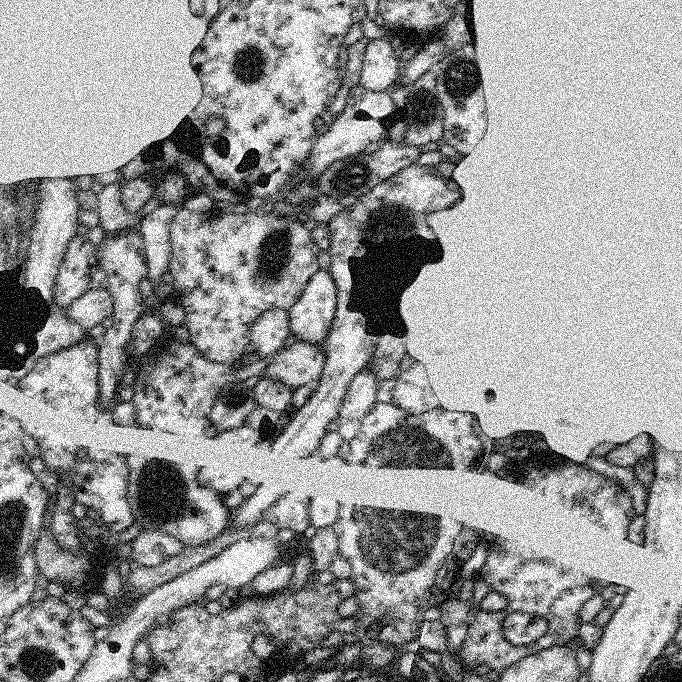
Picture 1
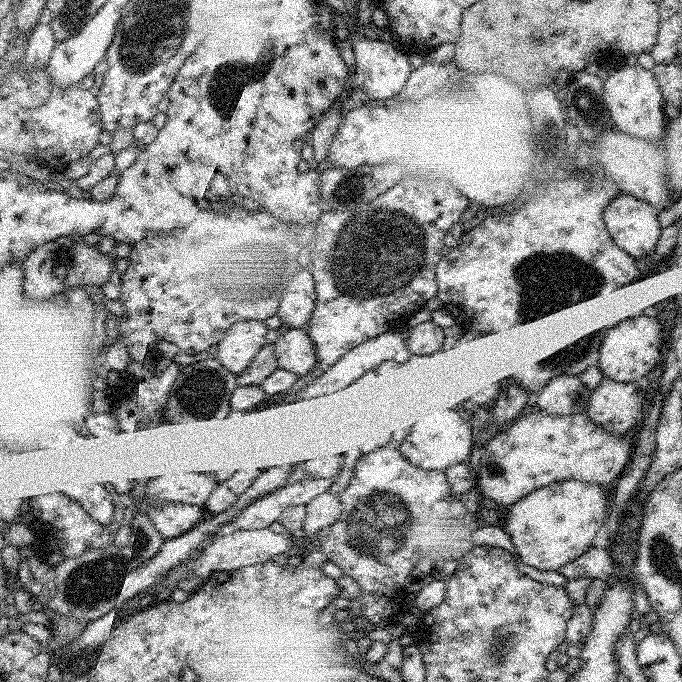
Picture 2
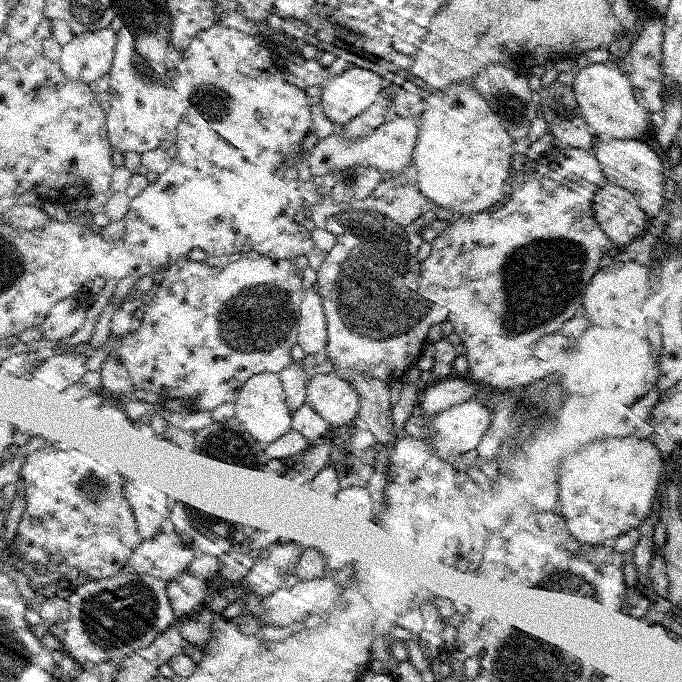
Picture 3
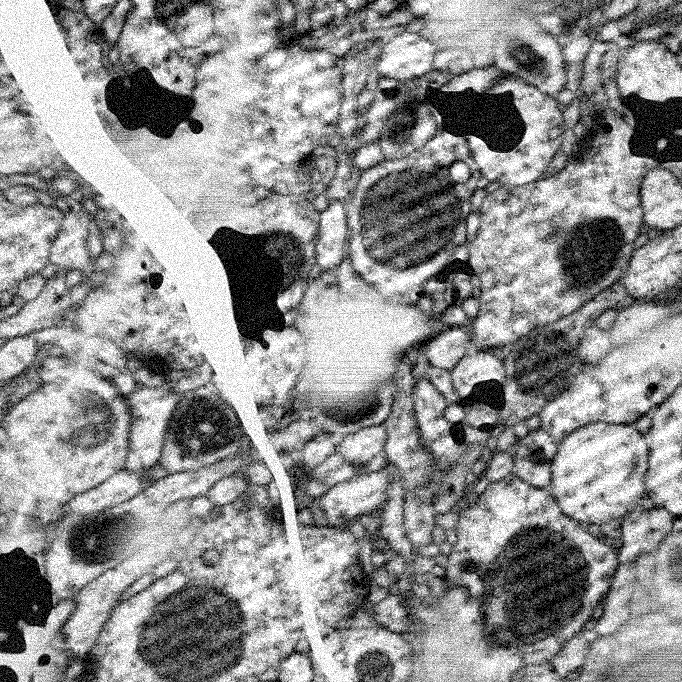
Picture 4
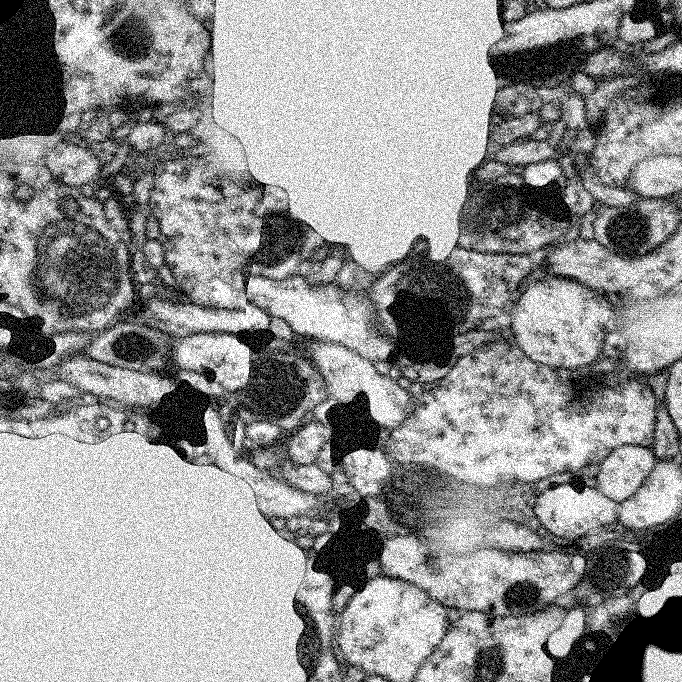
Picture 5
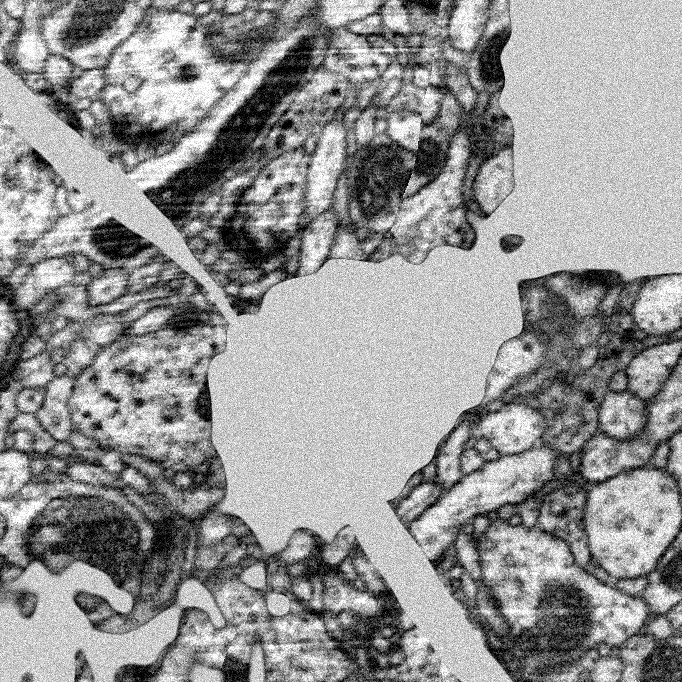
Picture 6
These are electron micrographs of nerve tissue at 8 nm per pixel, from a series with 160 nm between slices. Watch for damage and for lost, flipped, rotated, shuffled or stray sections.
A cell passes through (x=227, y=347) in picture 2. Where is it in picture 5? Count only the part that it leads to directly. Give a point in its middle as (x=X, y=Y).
(x=233, y=363)

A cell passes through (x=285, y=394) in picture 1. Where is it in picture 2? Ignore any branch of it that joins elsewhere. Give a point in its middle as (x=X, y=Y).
(x=263, y=366)

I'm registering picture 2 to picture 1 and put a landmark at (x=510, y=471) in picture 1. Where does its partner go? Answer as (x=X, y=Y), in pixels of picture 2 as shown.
(x=460, y=566)

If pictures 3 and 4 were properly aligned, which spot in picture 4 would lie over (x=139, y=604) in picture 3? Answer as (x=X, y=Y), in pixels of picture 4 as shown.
(x=127, y=520)

